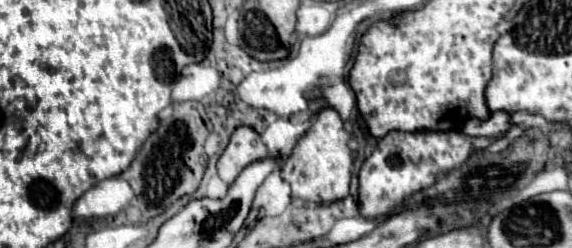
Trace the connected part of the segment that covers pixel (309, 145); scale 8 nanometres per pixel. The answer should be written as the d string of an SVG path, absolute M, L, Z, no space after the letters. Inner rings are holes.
M320 109L314 125L298 139L296 147L280 167L280 177L292 187L292 199L312 203L334 203L348 197L352 151L348 149L350 133L344 131L342 119L332 109Z

